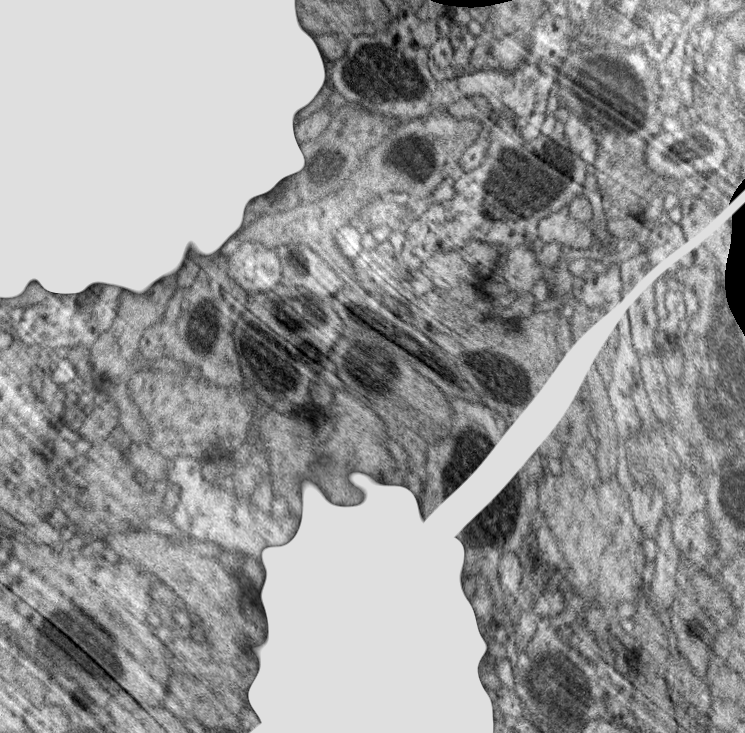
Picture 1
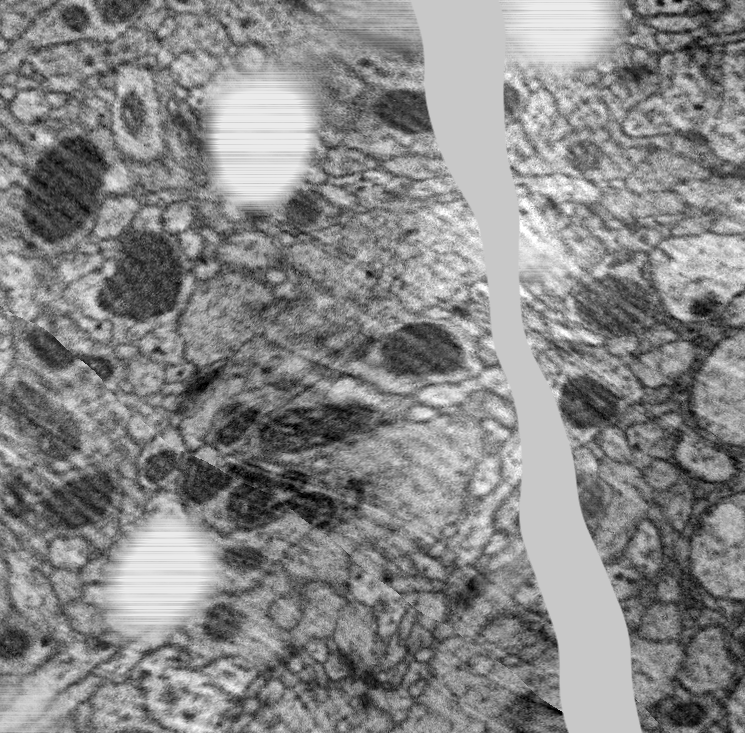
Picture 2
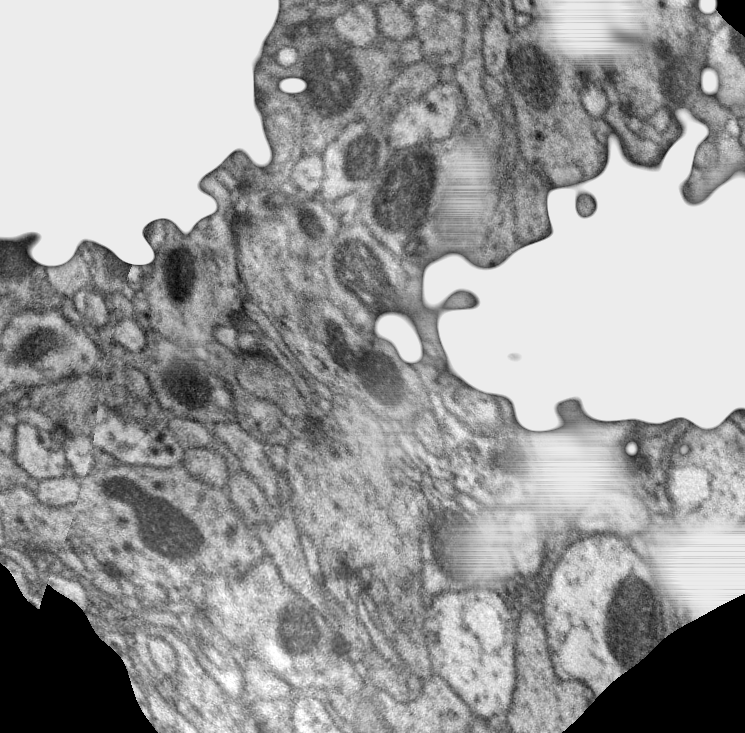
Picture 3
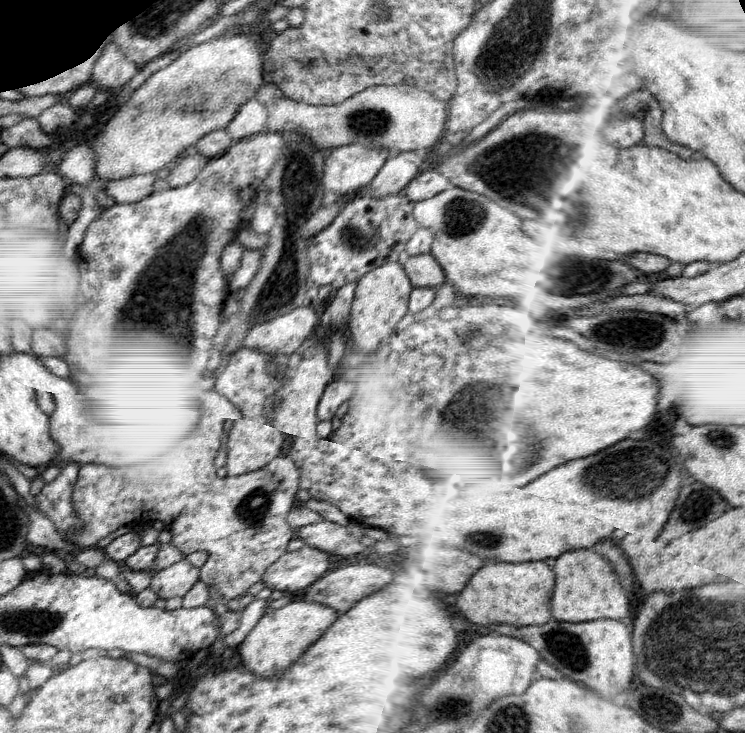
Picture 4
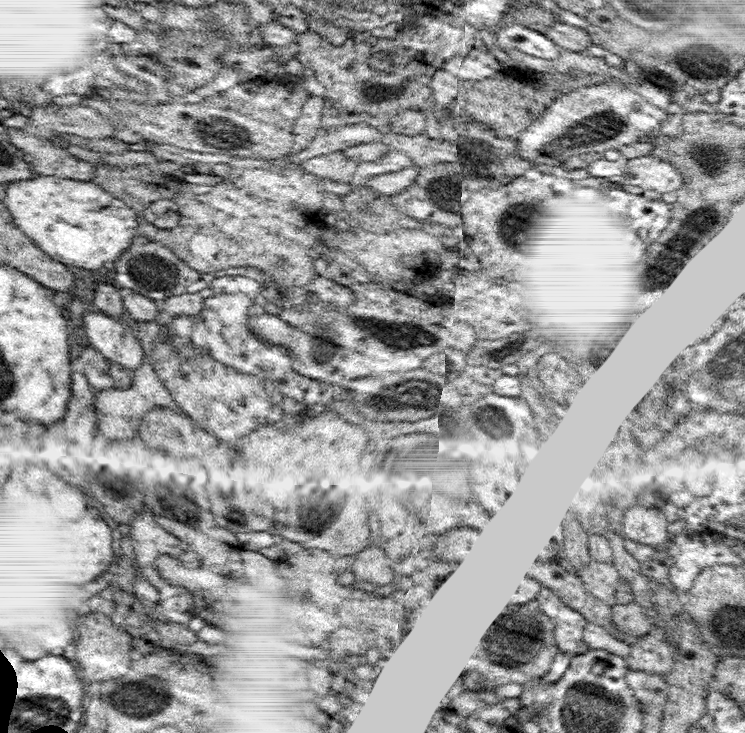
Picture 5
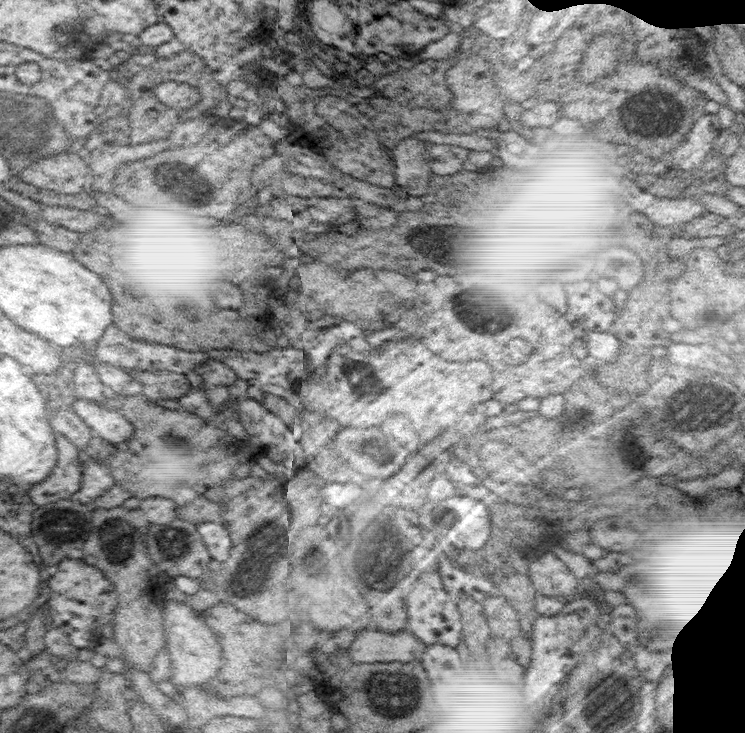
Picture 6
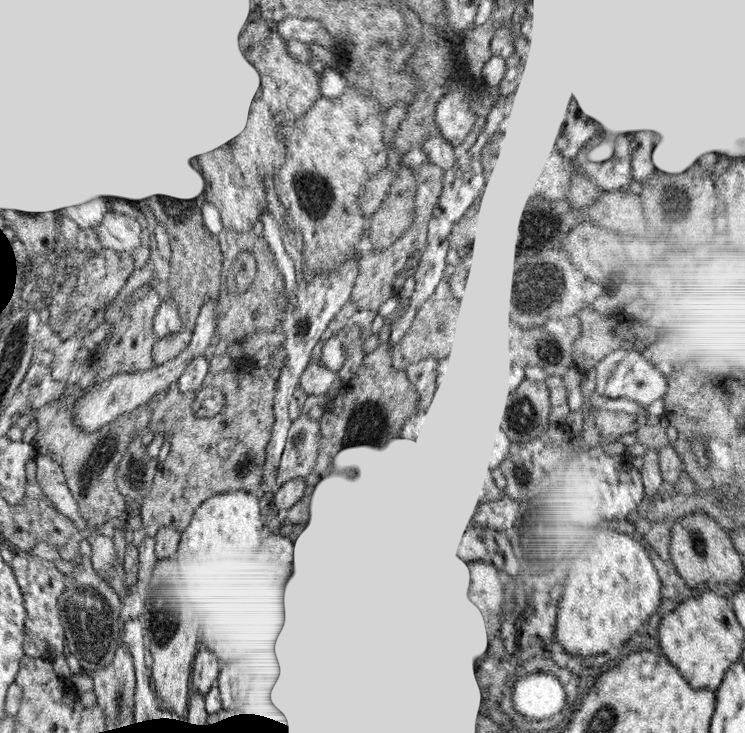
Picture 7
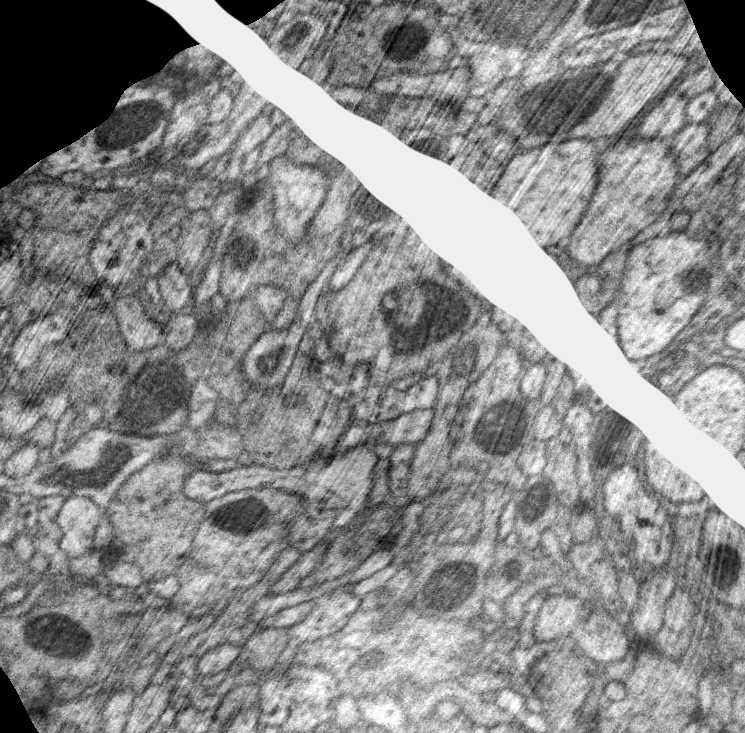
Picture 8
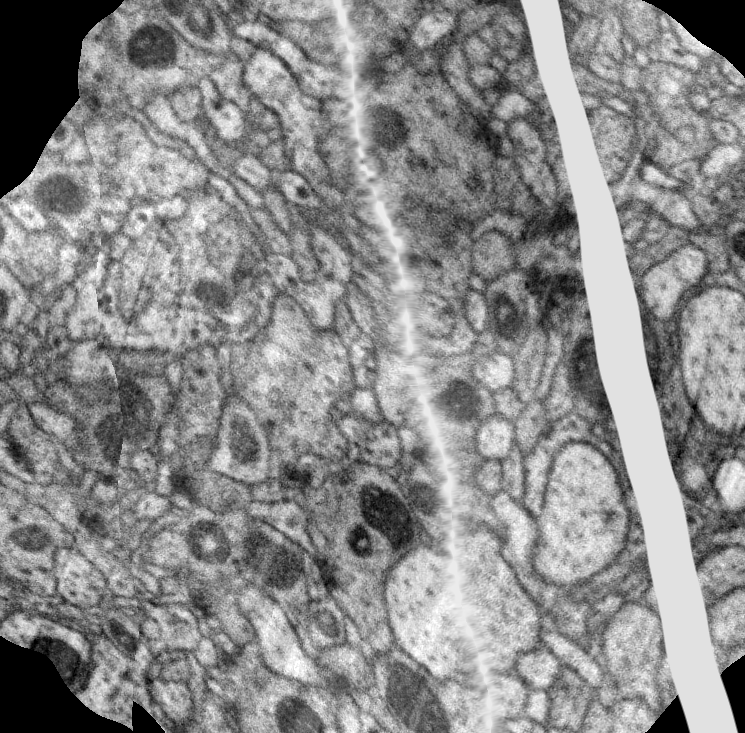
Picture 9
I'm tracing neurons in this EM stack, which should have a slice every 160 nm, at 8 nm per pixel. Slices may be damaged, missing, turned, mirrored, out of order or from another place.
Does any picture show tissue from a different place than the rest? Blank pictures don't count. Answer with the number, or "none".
4

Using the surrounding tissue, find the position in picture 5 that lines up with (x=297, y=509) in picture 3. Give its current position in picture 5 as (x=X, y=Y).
(x=290, y=179)

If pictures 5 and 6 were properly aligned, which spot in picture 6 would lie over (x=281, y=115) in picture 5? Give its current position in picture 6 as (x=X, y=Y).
(x=232, y=163)

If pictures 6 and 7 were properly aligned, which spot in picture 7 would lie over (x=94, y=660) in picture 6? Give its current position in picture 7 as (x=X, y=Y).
(x=648, y=459)

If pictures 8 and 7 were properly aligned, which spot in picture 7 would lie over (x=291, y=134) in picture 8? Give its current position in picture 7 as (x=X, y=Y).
(x=38, y=423)

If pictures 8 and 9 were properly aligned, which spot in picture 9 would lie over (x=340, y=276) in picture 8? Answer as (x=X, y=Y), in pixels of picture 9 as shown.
(x=310, y=551)

